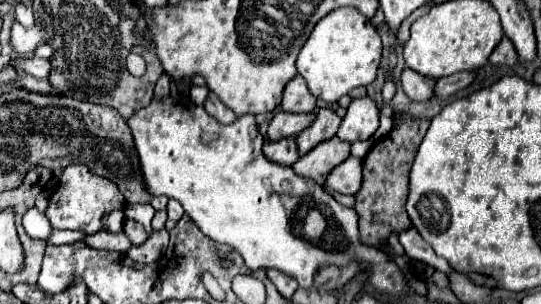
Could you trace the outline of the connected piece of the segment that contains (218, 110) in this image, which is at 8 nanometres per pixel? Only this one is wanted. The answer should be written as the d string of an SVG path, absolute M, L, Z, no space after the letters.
M208 93L208 99L204 101L204 109L208 111L208 115L212 115L214 119L218 119L220 123L232 123L236 121L236 115L232 115L232 111L228 111L228 107L224 107L224 103L220 103L216 93Z

